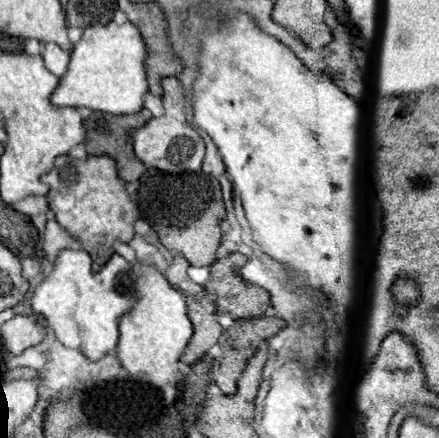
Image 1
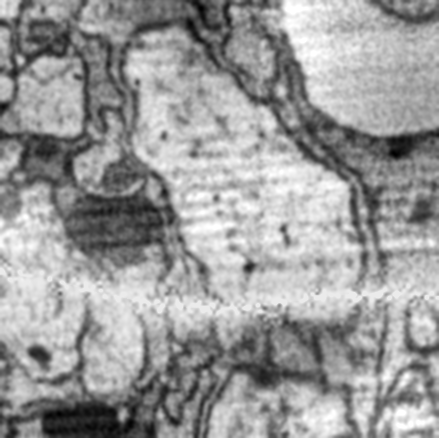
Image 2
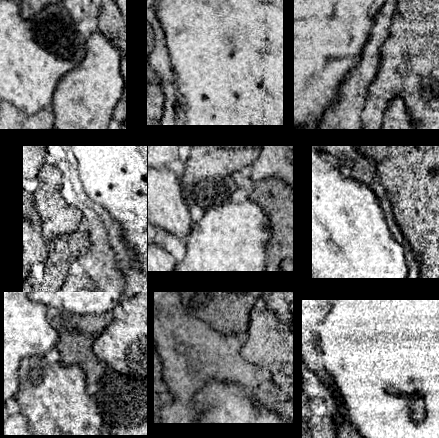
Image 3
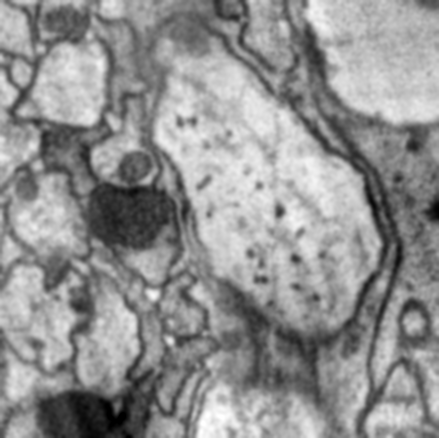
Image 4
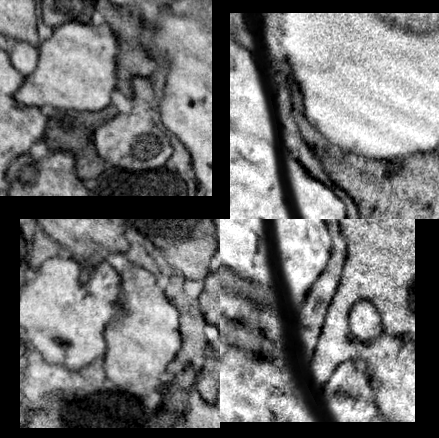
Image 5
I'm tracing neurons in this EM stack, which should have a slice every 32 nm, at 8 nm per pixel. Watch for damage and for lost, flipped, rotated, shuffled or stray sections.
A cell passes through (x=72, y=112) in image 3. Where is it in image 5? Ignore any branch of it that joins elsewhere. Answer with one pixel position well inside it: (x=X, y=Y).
(x=145, y=340)

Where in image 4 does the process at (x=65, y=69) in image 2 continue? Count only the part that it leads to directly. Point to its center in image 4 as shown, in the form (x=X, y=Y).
(x=70, y=87)

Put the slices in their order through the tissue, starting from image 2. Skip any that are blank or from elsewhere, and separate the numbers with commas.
2, 5, 4, 1, 3

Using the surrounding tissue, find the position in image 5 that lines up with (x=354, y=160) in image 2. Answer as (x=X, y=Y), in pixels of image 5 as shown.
(x=348, y=181)

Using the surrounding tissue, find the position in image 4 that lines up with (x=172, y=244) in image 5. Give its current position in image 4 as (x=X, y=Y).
(x=132, y=250)

